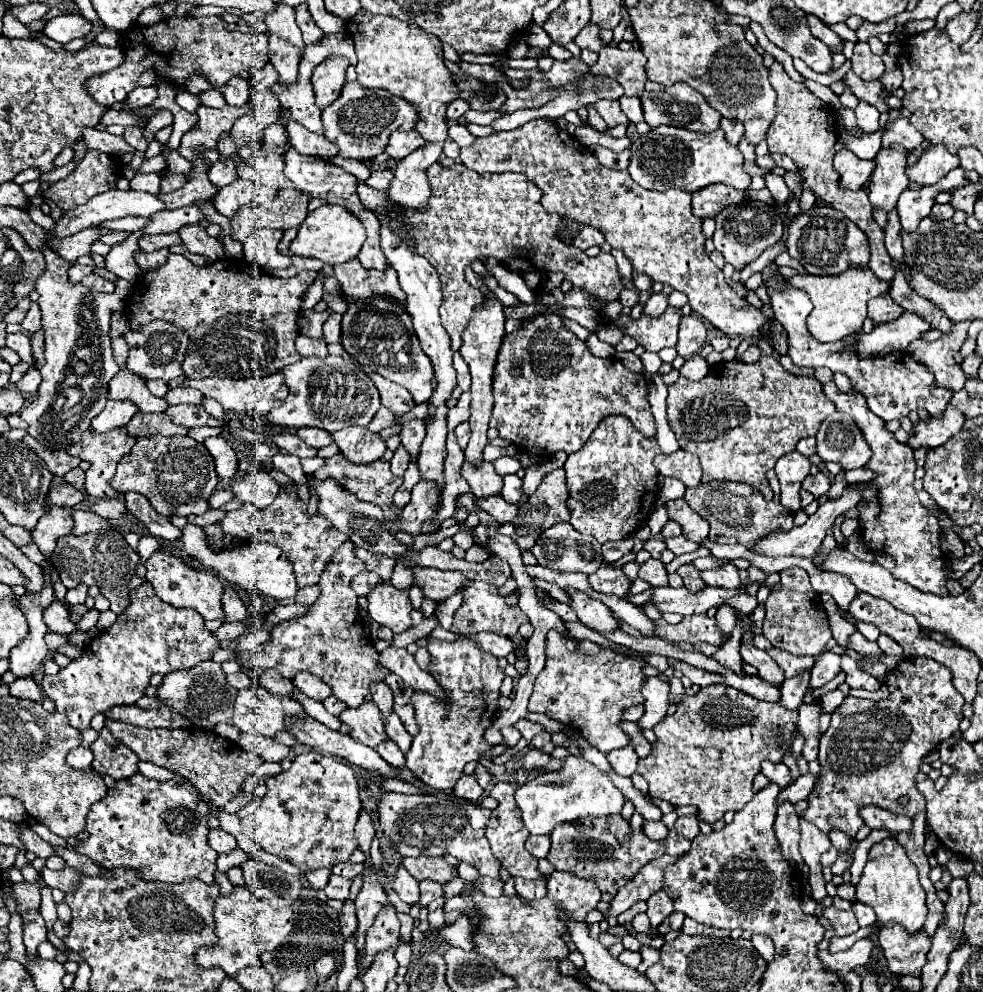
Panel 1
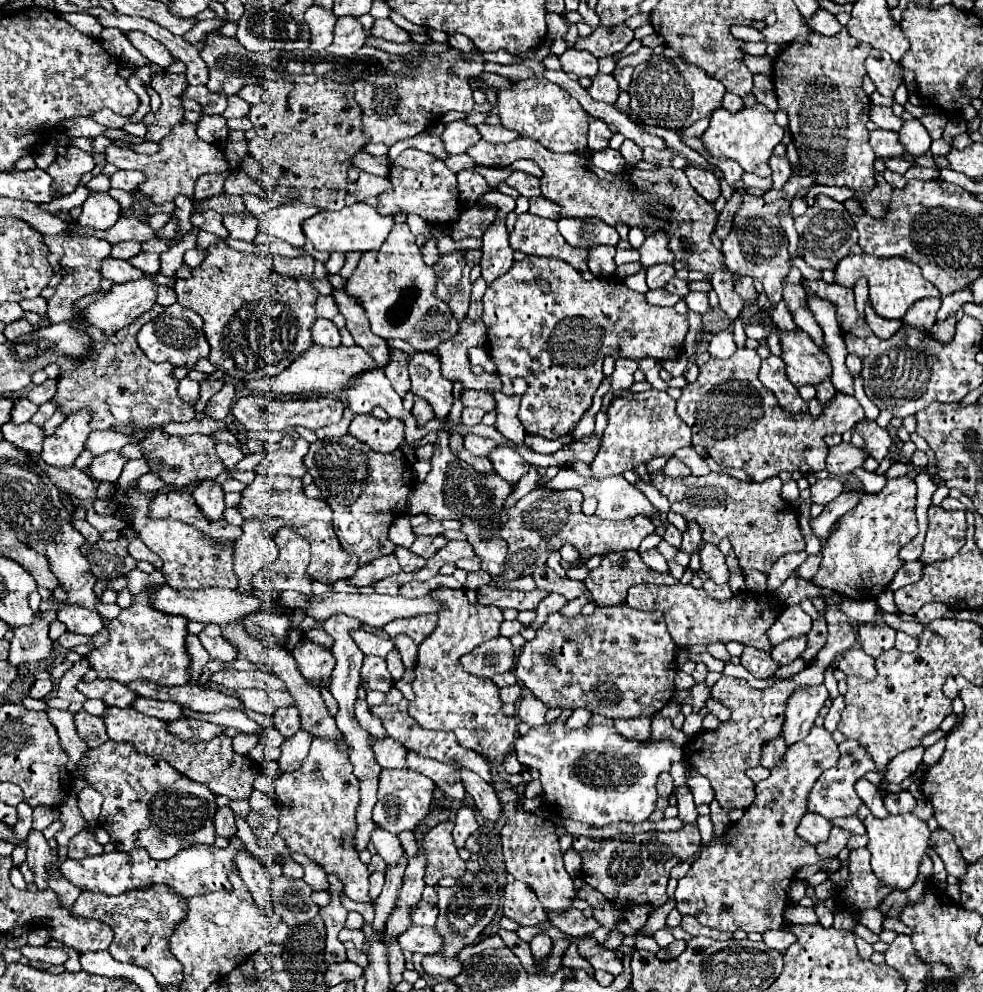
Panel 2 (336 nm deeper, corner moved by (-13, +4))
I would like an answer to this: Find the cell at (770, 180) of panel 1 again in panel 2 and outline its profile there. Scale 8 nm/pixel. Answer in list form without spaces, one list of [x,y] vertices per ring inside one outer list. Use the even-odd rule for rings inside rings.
[[[778,156],[770,158],[770,168],[772,168],[774,188],[780,190],[788,182],[788,178],[792,176],[792,168],[790,168],[790,164],[788,164],[786,158],[778,158]]]

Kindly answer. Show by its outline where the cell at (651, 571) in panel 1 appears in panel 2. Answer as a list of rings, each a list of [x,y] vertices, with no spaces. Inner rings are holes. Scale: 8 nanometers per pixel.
[[[652,548],[652,550],[648,550],[648,552],[642,552],[640,556],[642,556],[644,564],[646,564],[646,566],[650,566],[652,570],[662,572],[662,574],[668,574],[668,572],[670,572],[668,562],[664,560],[664,556],[662,556],[662,554],[660,554],[656,548]]]

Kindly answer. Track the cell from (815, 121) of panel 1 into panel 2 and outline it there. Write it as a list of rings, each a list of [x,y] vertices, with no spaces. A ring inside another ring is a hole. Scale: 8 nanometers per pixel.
[[[846,28],[830,38],[810,32],[806,38],[788,44],[774,60],[772,68],[774,92],[778,106],[788,114],[800,168],[808,174],[816,174],[816,184],[850,188],[852,200],[858,200],[858,194],[870,194],[876,186],[876,154],[868,144],[870,132],[866,128],[872,102],[862,88],[866,76],[864,60],[870,50],[870,44],[858,42]]]

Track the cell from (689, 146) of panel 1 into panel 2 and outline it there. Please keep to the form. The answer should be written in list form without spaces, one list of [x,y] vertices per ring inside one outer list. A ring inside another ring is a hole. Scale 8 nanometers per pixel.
[[[756,104],[752,108],[744,108],[744,112],[730,114],[724,108],[718,108],[712,118],[708,130],[702,134],[702,144],[706,152],[720,160],[734,160],[746,172],[756,176],[770,176],[768,158],[772,156],[774,146],[782,140],[784,130],[774,122],[774,112],[770,112],[764,104]]]

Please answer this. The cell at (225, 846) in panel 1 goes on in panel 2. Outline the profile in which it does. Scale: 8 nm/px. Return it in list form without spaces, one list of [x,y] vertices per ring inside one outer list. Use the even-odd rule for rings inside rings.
[[[218,808],[216,818],[214,818],[214,828],[216,828],[216,834],[224,838],[232,838],[236,834],[238,828],[236,828],[236,820],[230,808]]]

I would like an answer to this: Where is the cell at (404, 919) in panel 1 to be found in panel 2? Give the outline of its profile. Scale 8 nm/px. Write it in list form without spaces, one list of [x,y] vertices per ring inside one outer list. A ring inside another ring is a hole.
[[[410,924],[410,928],[400,936],[402,950],[408,952],[420,952],[420,954],[436,954],[442,948],[440,936],[434,932],[434,928]]]

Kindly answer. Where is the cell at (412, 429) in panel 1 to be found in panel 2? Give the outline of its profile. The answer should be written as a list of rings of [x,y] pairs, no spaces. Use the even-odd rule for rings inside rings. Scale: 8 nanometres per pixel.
[[[392,350],[392,364],[384,370],[388,380],[392,382],[392,388],[400,394],[406,396],[410,392],[410,376],[408,376],[408,360],[402,350]]]

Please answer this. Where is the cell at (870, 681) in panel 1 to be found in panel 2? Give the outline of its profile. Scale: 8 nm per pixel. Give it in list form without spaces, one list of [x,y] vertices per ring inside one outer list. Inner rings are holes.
[[[852,648],[842,654],[838,660],[838,668],[846,676],[862,676],[866,680],[874,680],[876,668],[874,668],[874,658],[870,658],[862,648]]]

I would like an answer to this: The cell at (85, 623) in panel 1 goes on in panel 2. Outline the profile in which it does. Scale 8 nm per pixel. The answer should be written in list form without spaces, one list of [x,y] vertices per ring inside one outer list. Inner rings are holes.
[[[134,568],[134,570],[128,574],[128,590],[130,590],[132,594],[138,594],[140,590],[144,590],[144,588],[148,588],[148,586],[152,586],[152,584],[160,584],[160,586],[166,584],[164,576],[162,576],[158,570],[152,572],[152,574],[146,574],[146,572]]]

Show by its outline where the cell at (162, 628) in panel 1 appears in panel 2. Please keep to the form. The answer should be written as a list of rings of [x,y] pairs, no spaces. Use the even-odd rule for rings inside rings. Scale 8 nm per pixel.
[[[142,590],[134,596],[128,610],[108,622],[108,642],[88,654],[98,678],[110,678],[122,684],[150,680],[160,686],[182,686],[190,682],[190,654],[186,650],[188,618],[156,610],[152,606],[152,594],[150,590]]]

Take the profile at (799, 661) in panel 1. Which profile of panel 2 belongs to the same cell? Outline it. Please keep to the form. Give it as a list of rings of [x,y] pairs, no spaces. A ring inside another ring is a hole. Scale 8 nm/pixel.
[[[750,646],[744,648],[744,654],[740,656],[740,660],[742,660],[742,666],[744,666],[754,678],[762,678],[762,680],[764,680],[764,678],[770,678],[770,676],[780,668],[780,664],[772,660],[770,652],[766,652],[766,650],[756,650],[756,648],[750,648]]]

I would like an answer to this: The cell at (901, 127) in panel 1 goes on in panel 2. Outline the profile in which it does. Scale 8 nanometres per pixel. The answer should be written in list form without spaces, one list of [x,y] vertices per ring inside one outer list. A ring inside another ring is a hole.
[[[872,106],[870,110],[870,120],[878,126],[878,128],[884,128],[884,130],[892,130],[892,132],[898,132],[902,128],[902,120],[898,116],[894,116],[892,108],[886,108],[886,106]]]

